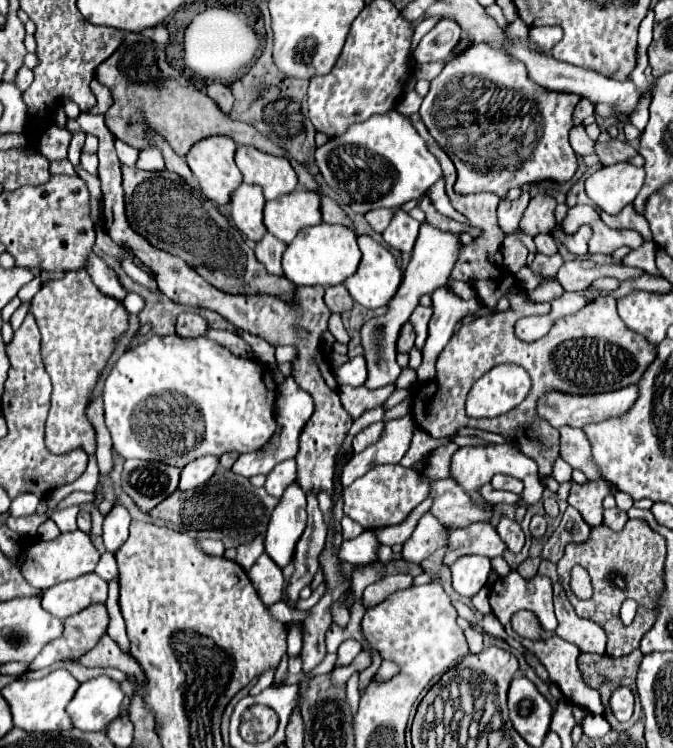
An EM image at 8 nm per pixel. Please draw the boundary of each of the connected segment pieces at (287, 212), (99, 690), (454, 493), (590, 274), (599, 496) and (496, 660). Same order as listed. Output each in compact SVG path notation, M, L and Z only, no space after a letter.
M297 188L291 194L265 202L263 224L269 234L281 242L291 242L305 226L321 222L319 194L305 188Z
M97 676L77 688L73 700L67 704L67 714L75 728L83 732L101 732L107 728L109 720L119 716L123 696L119 682Z
M425 474L423 480L429 480L431 484L431 492L429 492L429 498L433 500L431 514L439 522L445 522L449 530L491 518L491 512L485 512L479 506L471 504L469 496L461 490L461 486L457 486L455 480L451 478L431 480Z
M577 258L577 260L565 262L559 268L555 278L561 282L561 286L565 290L581 290L581 288L587 288L589 284L593 284L601 276L615 276L617 280L625 280L625 278L633 278L639 274L643 274L643 270L639 270L639 268L615 266L615 264L603 266L603 264L595 264L591 260Z
M587 480L585 484L571 482L569 490L569 506L577 508L583 520L589 526L599 526L603 522L603 508L601 502L607 494L611 494L613 488L605 480Z
M491 646L481 654L469 654L469 668L481 672L489 682L495 684L495 703L500 711L503 725L505 727L505 724L509 724L513 728L507 706L507 691L513 674L519 670L517 658L507 650Z

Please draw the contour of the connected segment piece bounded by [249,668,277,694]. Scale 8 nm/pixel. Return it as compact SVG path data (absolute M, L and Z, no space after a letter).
M269 668L269 670L265 670L265 672L259 676L257 684L251 688L251 692L249 692L249 694L259 694L263 688L271 686L271 684L273 684L273 680L275 680L275 674L277 674L277 668Z

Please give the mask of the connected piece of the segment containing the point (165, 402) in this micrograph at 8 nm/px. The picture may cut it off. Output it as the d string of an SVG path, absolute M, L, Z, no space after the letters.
M173 334L173 336L153 336L147 342L127 350L115 362L115 366L111 368L111 372L109 372L107 380L105 380L105 390L103 390L103 398L105 398L105 424L107 424L109 432L111 432L113 450L119 456L123 456L123 458L137 458L137 460L155 460L155 462L163 462L163 464L169 464L169 466L183 468L189 462L193 462L195 458L203 458L203 456L217 456L219 458L225 452L247 454L247 452L255 452L257 448L267 444L267 440L275 432L275 420L273 420L275 394L277 394L275 374L267 366L263 366L259 360L249 360L249 358L235 356L225 346L221 346L217 342L211 342L207 338L181 338L177 334Z

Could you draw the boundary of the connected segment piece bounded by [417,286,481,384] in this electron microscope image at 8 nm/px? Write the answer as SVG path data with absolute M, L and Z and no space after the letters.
M447 286L435 290L431 298L433 298L433 316L429 322L429 338L423 346L423 362L417 368L417 380L421 384L433 380L437 358L443 352L445 344L449 344L455 324L461 318L473 314L481 306L477 298L471 300L457 298Z

